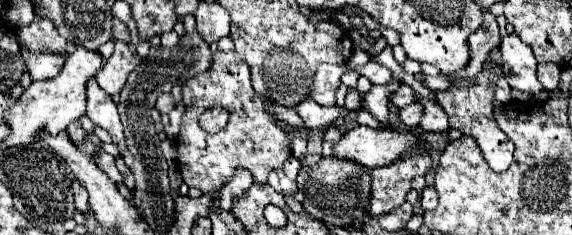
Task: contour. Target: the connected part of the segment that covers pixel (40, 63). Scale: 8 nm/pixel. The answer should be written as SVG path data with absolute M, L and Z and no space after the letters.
M26 49L24 51L24 59L26 59L26 67L32 79L52 79L60 73L64 59L66 57L58 57L54 53L30 53Z

